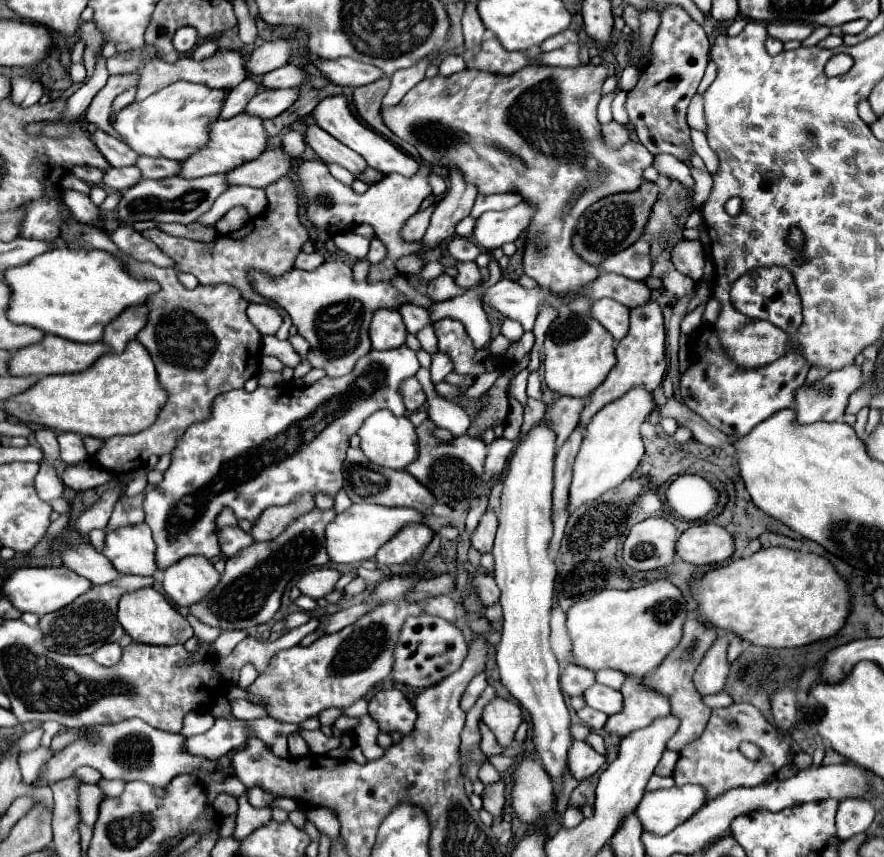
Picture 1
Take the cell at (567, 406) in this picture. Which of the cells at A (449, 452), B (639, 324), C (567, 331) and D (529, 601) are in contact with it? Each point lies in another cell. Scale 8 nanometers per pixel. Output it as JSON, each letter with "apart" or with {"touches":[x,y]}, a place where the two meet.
{"A":"apart","B":{"touches":[580,412]},"C":{"touches":[574,396]},"D":{"touches":[552,431]}}

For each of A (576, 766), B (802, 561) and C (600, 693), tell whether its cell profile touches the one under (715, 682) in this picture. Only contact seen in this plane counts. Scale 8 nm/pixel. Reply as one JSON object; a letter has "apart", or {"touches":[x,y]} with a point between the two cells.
{"A":"apart","B":{"touches":[726,631]},"C":"apart"}

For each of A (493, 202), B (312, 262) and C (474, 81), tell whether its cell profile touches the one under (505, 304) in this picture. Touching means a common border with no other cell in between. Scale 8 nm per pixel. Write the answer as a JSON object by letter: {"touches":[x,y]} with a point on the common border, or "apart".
{"A":"apart","B":"apart","C":{"touches":[551,292]}}

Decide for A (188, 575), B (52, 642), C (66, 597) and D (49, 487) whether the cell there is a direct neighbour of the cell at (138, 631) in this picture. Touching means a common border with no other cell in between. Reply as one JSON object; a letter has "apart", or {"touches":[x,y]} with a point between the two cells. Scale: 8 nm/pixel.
{"A":{"touches":[166,596]},"B":{"touches":[119,599]},"C":"apart","D":"apart"}

